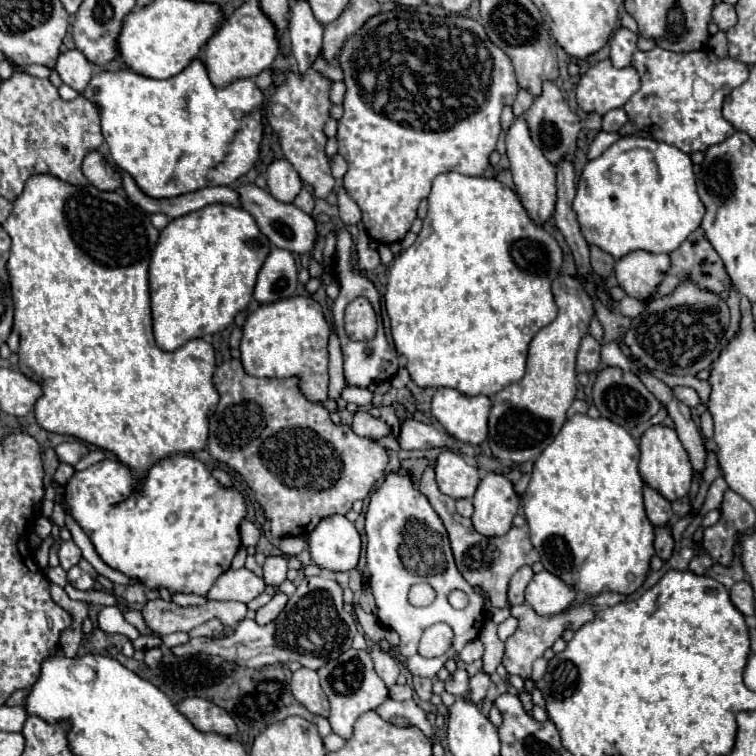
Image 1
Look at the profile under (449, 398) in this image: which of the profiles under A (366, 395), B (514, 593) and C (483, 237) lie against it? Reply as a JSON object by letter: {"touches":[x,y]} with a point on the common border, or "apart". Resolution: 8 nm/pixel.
{"A":"apart","B":"apart","C":{"touches":[463,392]}}

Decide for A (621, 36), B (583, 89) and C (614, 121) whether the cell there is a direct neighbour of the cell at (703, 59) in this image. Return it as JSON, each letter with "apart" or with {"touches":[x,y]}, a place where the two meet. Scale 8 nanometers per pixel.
{"A":{"touches":[632,57]},"B":{"touches":[639,83]},"C":{"touches":[626,113]}}

